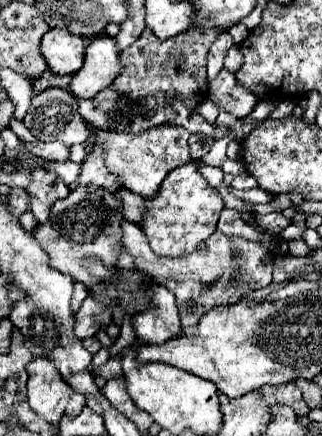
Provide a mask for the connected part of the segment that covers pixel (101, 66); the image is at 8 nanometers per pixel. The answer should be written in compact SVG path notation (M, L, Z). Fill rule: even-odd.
M98 36L86 48L84 66L74 74L70 82L72 94L80 98L92 98L100 90L108 88L122 70L124 66L116 40L110 36Z

